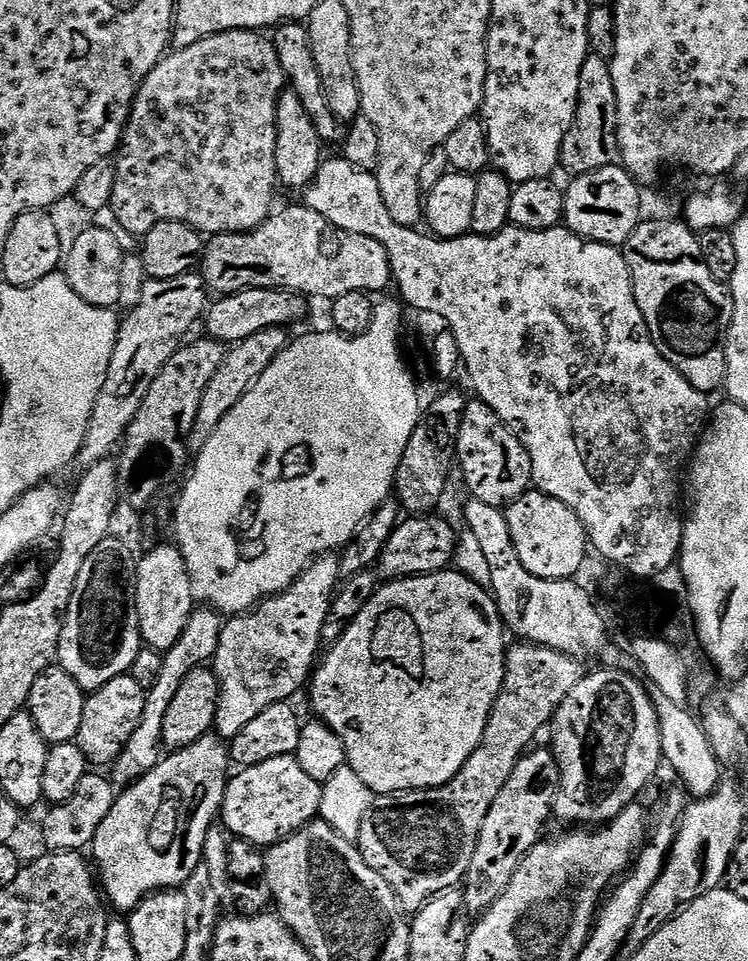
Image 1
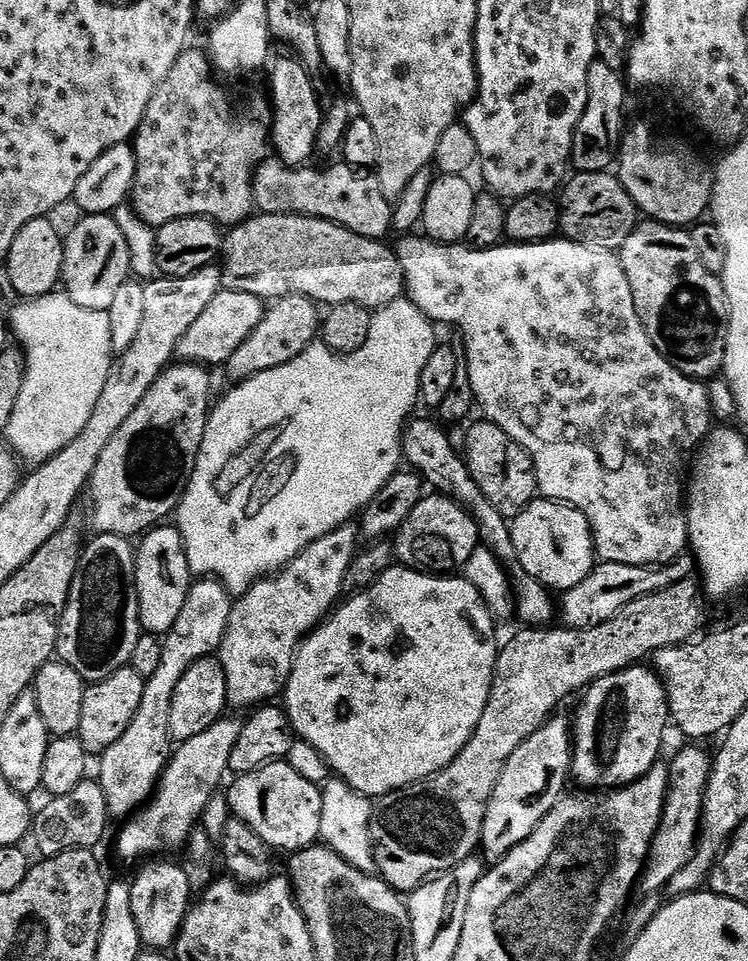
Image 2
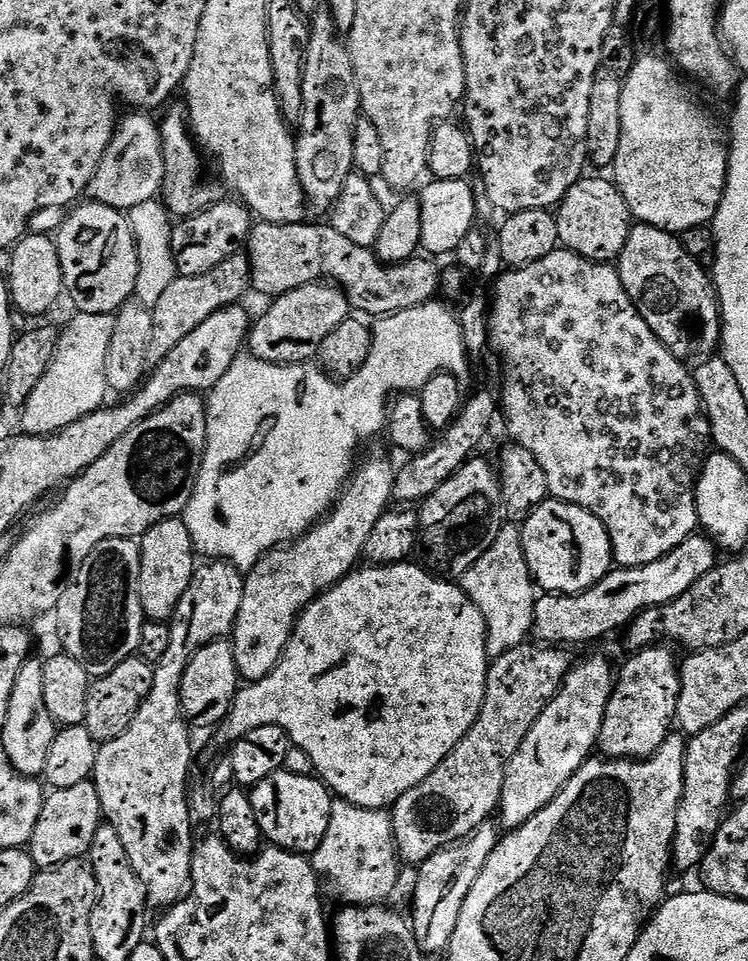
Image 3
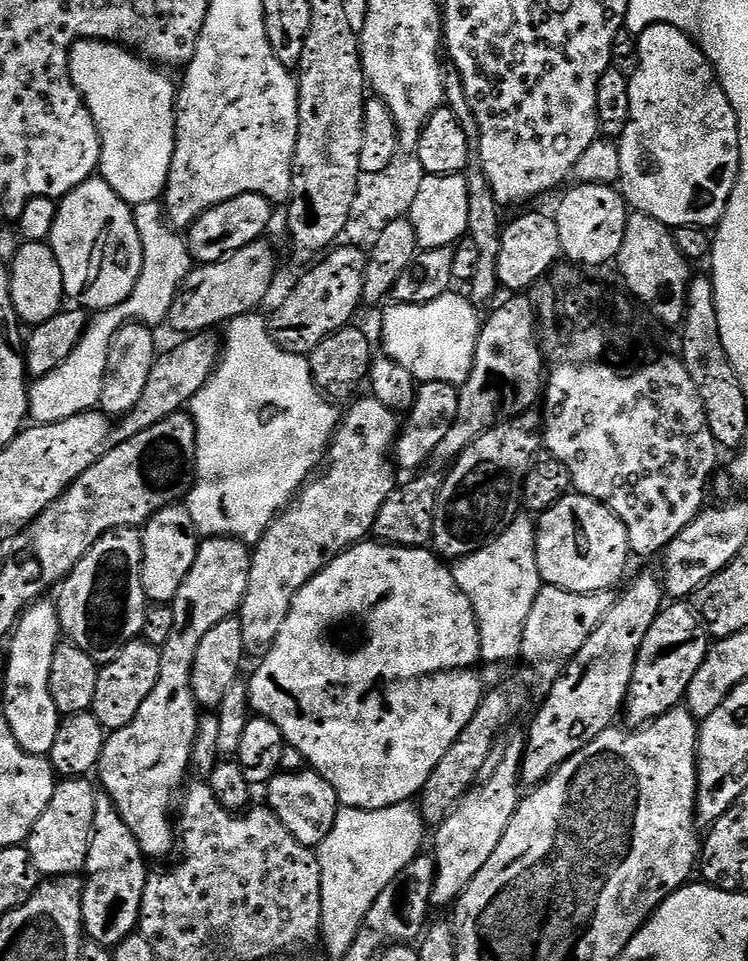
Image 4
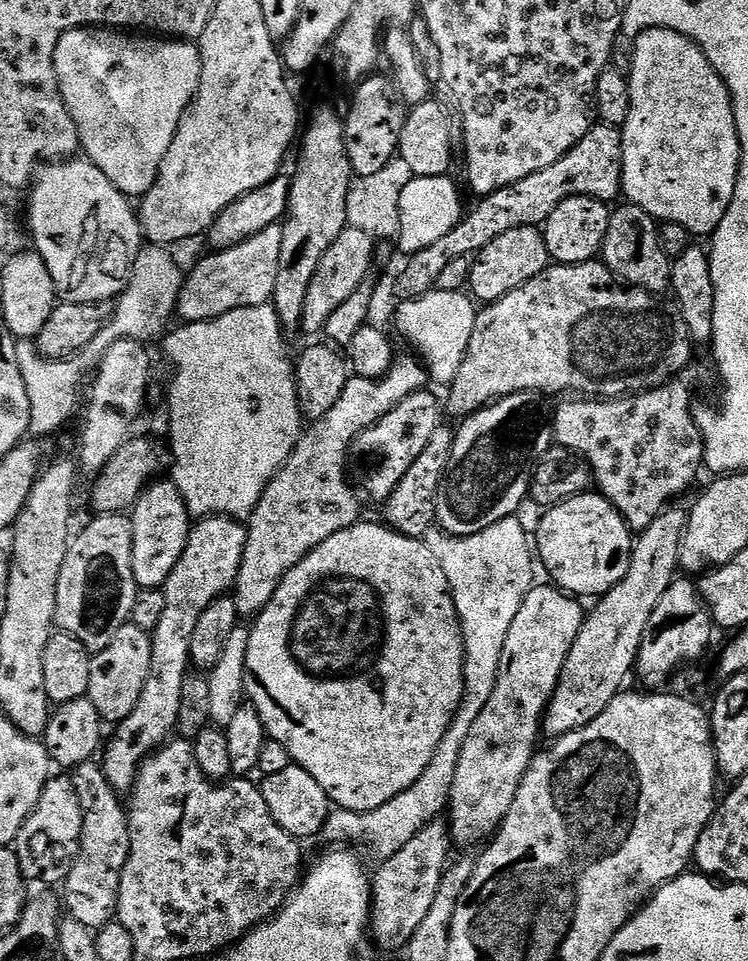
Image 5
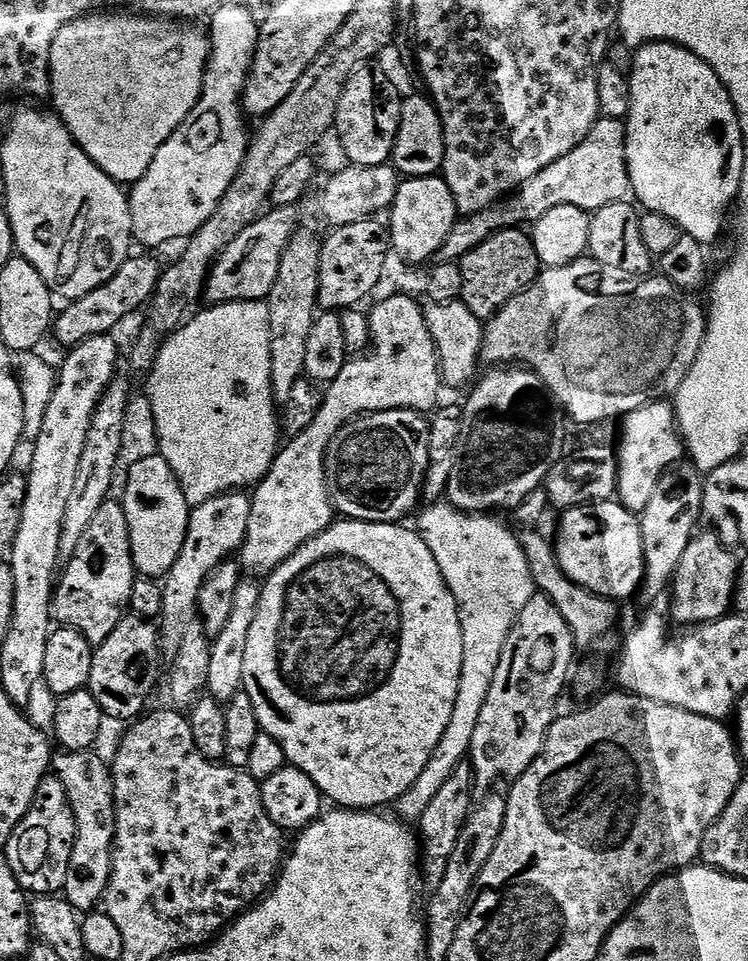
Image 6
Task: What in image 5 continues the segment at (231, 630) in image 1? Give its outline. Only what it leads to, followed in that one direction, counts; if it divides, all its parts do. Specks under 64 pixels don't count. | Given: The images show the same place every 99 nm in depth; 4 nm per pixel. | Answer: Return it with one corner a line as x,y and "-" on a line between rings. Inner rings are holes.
401,355
379,380
367,380
360,376
349,379
346,390
342,390
342,398
338,398
338,402
334,402
330,414
315,421
301,435
291,458
285,462
280,473
268,484
258,506
246,524
248,530
246,550
234,585
234,599
241,617
258,617
274,598
276,591
282,587
284,575
291,568
298,566
298,562
302,562
302,558
306,558
315,548
322,546
322,542
326,542
326,538
346,530
361,519
359,500
361,497
358,495
357,489
350,483
352,443
370,426
377,424
383,416
390,414
390,410
394,410
394,406
398,406
398,402
410,398
410,394
425,391
427,384
424,383
429,383
430,377
423,363
415,355
407,355
404,357

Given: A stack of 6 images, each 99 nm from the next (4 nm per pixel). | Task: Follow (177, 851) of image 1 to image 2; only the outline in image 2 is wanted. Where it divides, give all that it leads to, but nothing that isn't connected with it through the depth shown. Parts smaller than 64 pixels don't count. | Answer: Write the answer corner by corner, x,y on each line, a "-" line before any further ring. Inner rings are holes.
228,719
214,722
210,730
202,730
202,734
183,741
173,751
151,800
125,823
129,824
116,840
122,859
140,862
157,854
172,854
175,848
185,847
188,836
201,823
206,802
210,802
212,795
223,785
220,783
224,776
229,775
230,750
234,750
234,742
238,742
241,721

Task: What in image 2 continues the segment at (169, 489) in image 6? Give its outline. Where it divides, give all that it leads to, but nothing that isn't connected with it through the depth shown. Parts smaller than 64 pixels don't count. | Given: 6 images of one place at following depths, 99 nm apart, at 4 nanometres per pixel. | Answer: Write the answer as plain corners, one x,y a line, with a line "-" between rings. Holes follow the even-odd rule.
157,526
139,537
136,548
136,593
140,607
140,627
147,635
167,636
174,622
178,622
182,606
186,606
188,591
193,583
194,577
188,568
184,539
179,528

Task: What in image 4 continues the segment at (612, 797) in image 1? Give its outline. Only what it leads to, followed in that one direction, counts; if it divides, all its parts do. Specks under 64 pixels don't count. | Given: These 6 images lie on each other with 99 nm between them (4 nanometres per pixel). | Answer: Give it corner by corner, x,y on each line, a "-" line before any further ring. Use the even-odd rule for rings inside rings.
672,602
669,608
667,605
654,618
644,633
640,649
636,651
632,677
628,679
626,703
623,705
632,723
629,725
647,724
649,720
655,720
657,716
677,707
687,697
690,678
694,678
698,666
702,666
709,647
709,637
696,612
684,602

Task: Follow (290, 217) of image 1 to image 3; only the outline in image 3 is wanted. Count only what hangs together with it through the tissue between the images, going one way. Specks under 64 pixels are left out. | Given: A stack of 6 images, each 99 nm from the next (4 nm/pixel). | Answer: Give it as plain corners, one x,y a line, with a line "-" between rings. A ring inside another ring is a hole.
263,222
253,223
251,232
246,243
246,255
248,265
252,271
250,281
253,289
257,288
262,295
267,298
275,298
294,290
298,286
317,283
323,277
325,281
337,285
341,292
348,298
349,305
356,308
365,317
376,316
383,318
392,315
393,312
410,310
419,304
426,304
437,299
436,290
441,286
442,272
436,269
437,261
432,258
425,258
417,254
411,260
403,260
401,264
383,264
376,257
372,248
363,248
350,242
350,238
338,234
338,230
333,228
331,223
308,224
266,224

